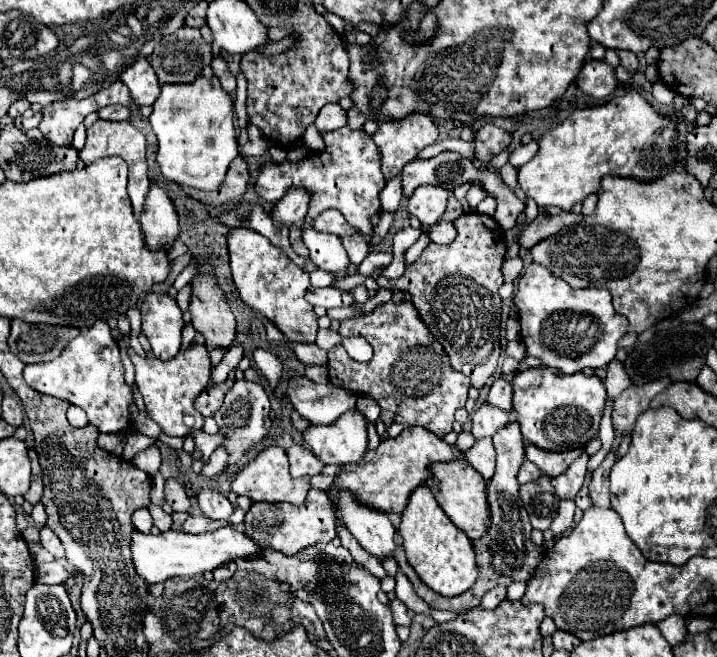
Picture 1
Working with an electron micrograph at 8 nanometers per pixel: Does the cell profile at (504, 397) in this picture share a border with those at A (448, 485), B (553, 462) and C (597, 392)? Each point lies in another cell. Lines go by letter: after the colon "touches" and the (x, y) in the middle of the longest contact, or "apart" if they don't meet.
A: apart
B: apart
C: touches (512, 397)

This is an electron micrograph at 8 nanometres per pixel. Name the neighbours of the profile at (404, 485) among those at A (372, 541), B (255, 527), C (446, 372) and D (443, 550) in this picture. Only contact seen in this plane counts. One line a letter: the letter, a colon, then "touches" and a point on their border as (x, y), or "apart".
A: touches (359, 501)
B: touches (329, 497)
C: touches (413, 426)
D: touches (410, 495)

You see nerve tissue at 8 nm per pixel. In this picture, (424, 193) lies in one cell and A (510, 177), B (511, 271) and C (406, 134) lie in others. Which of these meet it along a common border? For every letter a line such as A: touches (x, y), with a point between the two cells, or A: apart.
A: apart
B: apart
C: apart

